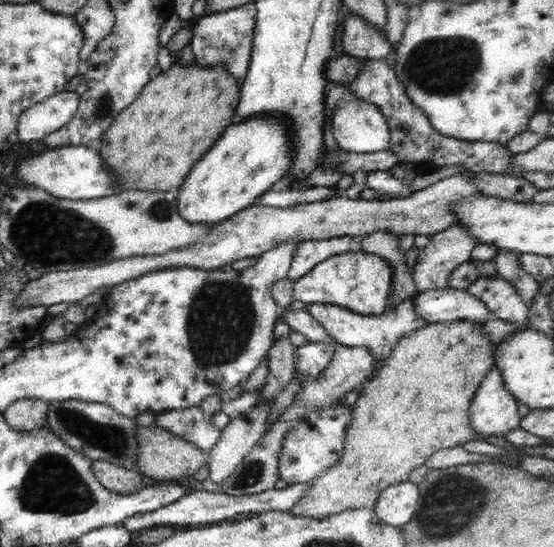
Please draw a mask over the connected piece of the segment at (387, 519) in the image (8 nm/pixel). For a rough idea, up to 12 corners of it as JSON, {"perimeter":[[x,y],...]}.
{"perimeter":[[417,483],[381,491],[373,509],[385,524],[402,527],[413,518]]}

